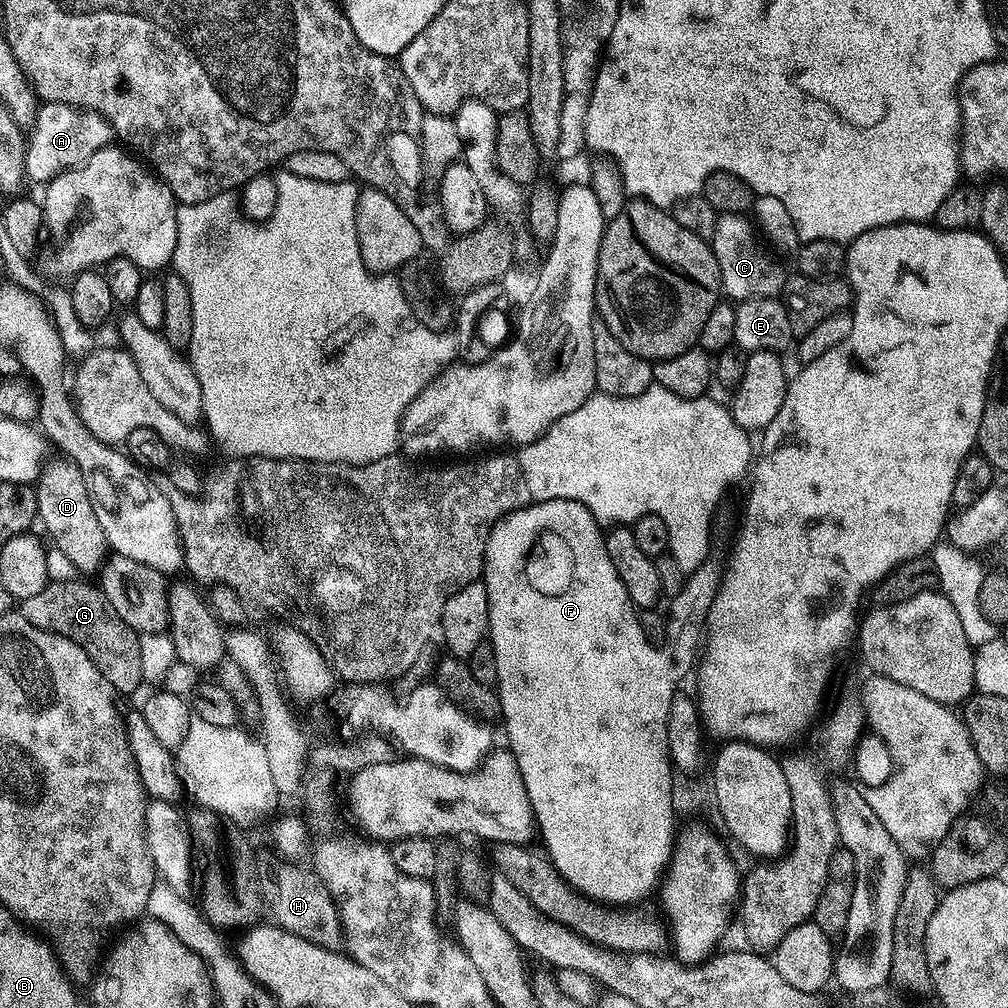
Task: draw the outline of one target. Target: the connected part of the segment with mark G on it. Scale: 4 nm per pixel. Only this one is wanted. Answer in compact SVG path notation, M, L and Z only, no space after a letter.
M85 579L49 581L33 597L20 602L19 612L31 625L82 645L91 654L95 665L105 672L112 688L121 695L128 694L144 682L139 633L119 617L118 610L114 609L99 585L82 580Z

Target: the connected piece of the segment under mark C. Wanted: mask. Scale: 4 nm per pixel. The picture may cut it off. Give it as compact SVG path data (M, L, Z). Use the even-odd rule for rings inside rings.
M739 212L717 215L710 243L714 258L718 258L720 286L723 295L729 301L739 302L750 298L779 297L783 293L786 271L784 272L782 265L772 261L771 254L760 245L760 242L762 243L761 237L758 235L753 221L747 215Z

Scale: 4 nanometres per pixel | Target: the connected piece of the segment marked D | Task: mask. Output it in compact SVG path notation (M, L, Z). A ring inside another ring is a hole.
M64 460L60 464L51 463L35 481L34 487L38 520L41 525L44 523L51 543L70 558L77 573L99 573L110 549L106 534L98 522L98 514L94 514L90 490L86 490L86 478L82 478L80 467Z

